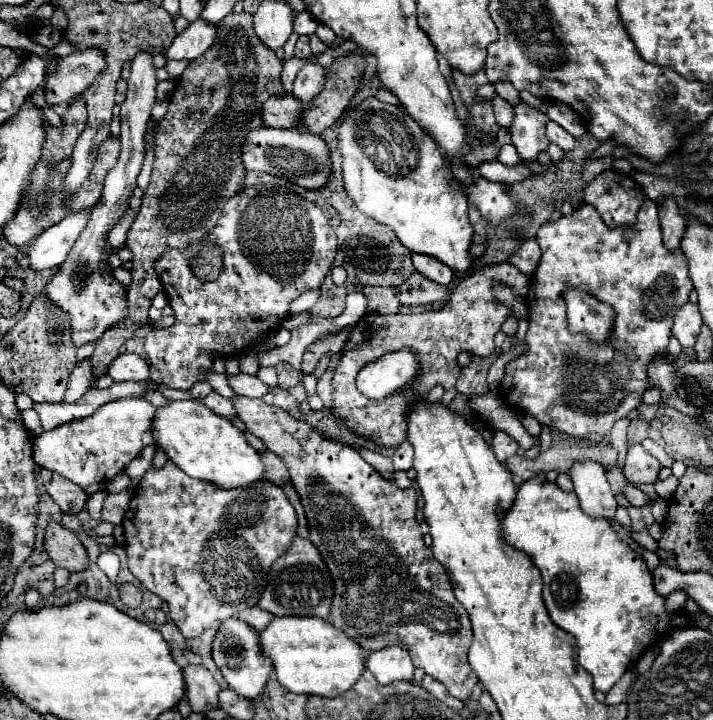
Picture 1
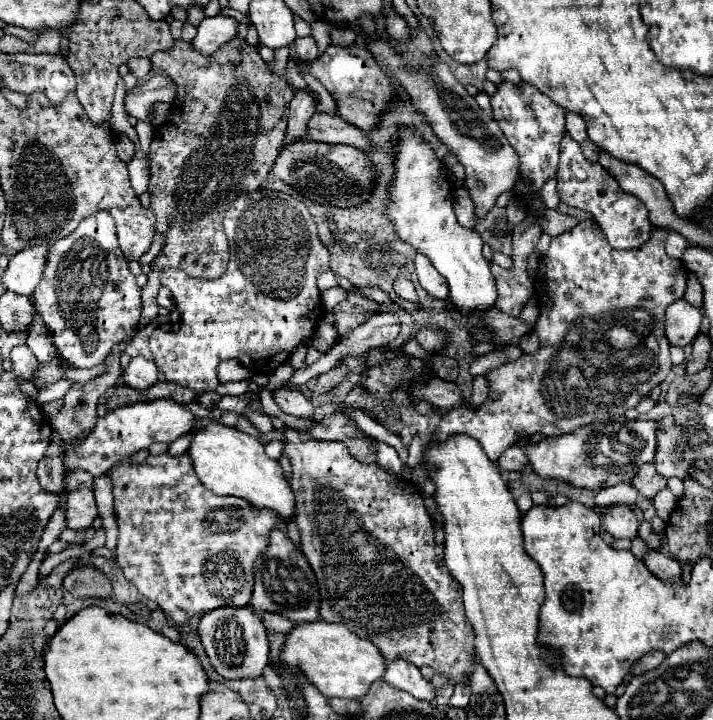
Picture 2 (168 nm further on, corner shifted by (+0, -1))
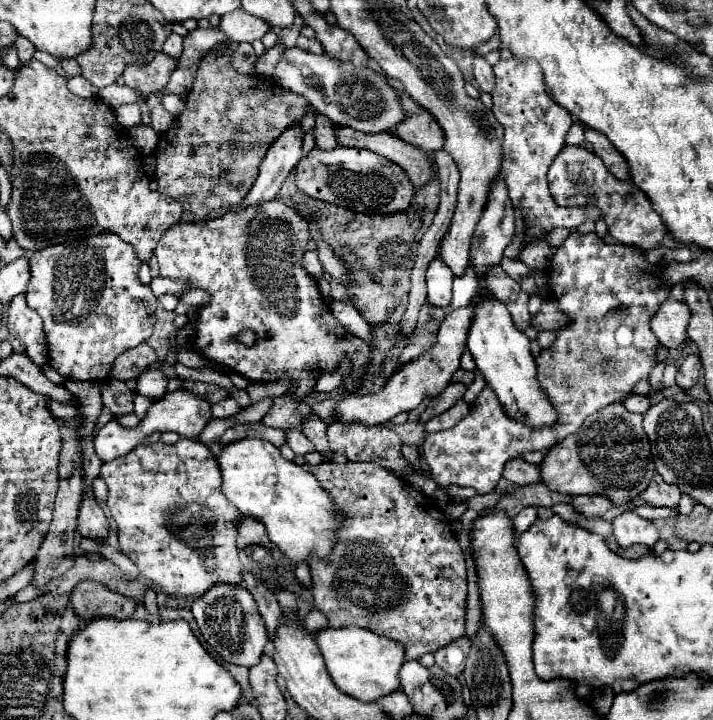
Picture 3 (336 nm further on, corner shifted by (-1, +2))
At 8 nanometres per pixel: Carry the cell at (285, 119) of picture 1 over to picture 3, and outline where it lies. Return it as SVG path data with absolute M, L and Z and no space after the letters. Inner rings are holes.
M337 127L335 133L337 133L339 143L345 147L367 149L367 151L383 155L383 157L395 161L397 165L401 165L407 171L407 175L415 187L423 187L425 183L429 183L437 177L429 155L425 151L405 143L403 139L399 139L393 133L369 135L363 131L355 131L351 127Z

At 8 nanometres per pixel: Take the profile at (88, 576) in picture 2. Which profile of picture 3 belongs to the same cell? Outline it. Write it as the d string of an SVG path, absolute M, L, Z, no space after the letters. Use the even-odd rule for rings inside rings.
M83 581L71 593L71 607L75 615L87 623L99 617L127 619L137 609L137 603L115 591L107 591L101 583Z

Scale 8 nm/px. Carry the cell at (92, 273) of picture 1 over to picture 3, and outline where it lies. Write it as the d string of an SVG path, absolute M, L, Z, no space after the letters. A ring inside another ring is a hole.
M113 233L91 235L81 243L85 245L51 245L35 251L29 259L31 281L27 285L25 299L27 305L31 305L31 309L35 309L43 319L51 369L55 369L65 379L105 383L109 379L113 361L121 353L151 337L155 325L153 313L157 311L159 301L153 291L139 281L137 273L141 261L131 245L119 241L119 237Z

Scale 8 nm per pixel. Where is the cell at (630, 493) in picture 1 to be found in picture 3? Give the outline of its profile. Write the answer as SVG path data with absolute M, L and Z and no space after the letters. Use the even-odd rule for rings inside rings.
M573 495L571 505L577 513L583 513L585 517L601 517L607 509L613 507L607 497L599 495Z

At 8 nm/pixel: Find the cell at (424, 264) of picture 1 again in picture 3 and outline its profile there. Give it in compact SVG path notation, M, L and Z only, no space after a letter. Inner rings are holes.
M435 257L429 263L427 269L427 303L433 307L447 307L451 303L451 285L453 285L453 273L447 269L439 257Z

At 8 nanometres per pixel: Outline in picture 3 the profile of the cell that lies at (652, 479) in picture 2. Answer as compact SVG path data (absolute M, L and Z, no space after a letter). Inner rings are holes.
M655 475L653 481L649 483L649 487L643 491L641 499L653 507L671 507L675 509L679 505L679 499L681 499L681 493L679 493L679 487L675 485L667 485L663 481L663 477Z

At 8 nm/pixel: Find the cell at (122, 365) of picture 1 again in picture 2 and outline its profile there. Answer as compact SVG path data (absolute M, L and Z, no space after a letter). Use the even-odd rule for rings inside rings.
M132 358L122 372L122 378L130 388L136 388L136 390L150 388L152 384L158 382L156 364L146 358Z

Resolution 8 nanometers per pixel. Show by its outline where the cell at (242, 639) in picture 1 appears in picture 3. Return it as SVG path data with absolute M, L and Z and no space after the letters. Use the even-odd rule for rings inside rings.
M213 585L203 597L191 603L191 613L205 641L229 663L253 667L259 663L265 643L269 641L263 619L259 617L255 599L243 585Z

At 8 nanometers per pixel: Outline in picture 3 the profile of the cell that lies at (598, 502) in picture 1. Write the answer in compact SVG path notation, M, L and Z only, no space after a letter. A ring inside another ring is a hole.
M625 511L613 521L613 535L621 547L645 545L647 549L653 549L659 541L655 525L649 519L635 515L633 511Z

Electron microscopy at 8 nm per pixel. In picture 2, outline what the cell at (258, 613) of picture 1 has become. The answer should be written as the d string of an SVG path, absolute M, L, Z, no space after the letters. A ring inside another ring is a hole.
M262 612L260 614L260 620L264 622L264 626L268 628L268 632L288 632L294 624L290 620L286 620L284 616L274 616L270 612Z

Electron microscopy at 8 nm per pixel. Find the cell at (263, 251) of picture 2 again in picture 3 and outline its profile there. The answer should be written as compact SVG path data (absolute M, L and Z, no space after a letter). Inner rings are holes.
M277 199L263 203L255 209L245 209L241 213L227 213L213 221L179 221L171 225L163 233L161 243L155 251L161 267L161 277L179 277L185 279L191 287L207 289L211 293L211 301L199 307L193 351L217 361L223 367L229 367L239 375L245 375L249 381L255 383L275 383L287 377L291 381L287 393L295 395L297 399L307 397L313 391L317 377L337 371L341 361L347 357L353 371L345 375L343 387L349 393L359 389L365 377L365 369L371 363L371 349L365 341L357 339L337 319L333 319L331 309L323 303L319 295L315 279L303 269L301 257L309 241L309 223ZM243 327L249 327L257 333L259 339L253 347L237 343L235 337Z

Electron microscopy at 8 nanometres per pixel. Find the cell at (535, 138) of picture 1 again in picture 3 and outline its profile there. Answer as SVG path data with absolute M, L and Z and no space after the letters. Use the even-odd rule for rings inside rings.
M515 57L501 59L497 65L493 65L493 73L497 79L495 89L491 91L493 113L505 129L501 173L507 181L513 209L517 211L517 223L523 223L525 227L525 229L523 227L517 229L511 247L507 247L503 255L509 259L517 259L523 247L539 239L545 239L551 229L555 227L577 229L581 223L589 219L591 221L601 219L603 213L599 213L599 209L595 207L563 209L555 205L549 193L547 169L553 163L553 159L559 155L559 151L565 147L565 135L573 125L573 119L567 113L567 109L563 109L561 105L555 105L555 101L551 101L551 97L547 95L543 85L543 71L539 69L539 63L519 61Z

